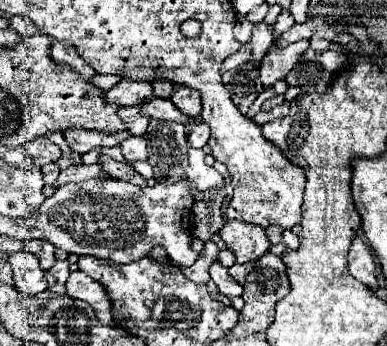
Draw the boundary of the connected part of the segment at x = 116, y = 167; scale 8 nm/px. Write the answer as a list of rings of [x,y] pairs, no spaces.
[[[102,155],[102,157],[100,157],[100,165],[102,165],[102,169],[106,171],[108,177],[122,179],[122,181],[130,181],[130,183],[134,183],[134,185],[138,185],[138,187],[146,187],[146,179],[144,179],[142,175],[138,175],[138,173],[134,171],[134,167],[128,165],[128,163],[124,163],[124,161],[120,163],[120,161],[114,161],[114,159]]]

